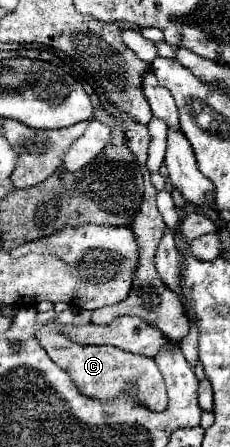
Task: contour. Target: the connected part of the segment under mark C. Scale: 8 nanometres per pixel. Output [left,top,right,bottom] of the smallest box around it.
[35,328,167,412]

